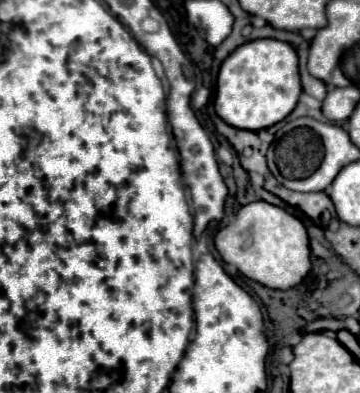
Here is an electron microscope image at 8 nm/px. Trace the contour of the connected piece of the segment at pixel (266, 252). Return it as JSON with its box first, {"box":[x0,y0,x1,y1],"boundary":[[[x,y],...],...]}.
{"box":[215,201,311,289],"boundary":[[[265,201],[243,205],[237,211],[235,221],[215,235],[215,249],[225,263],[235,265],[245,277],[269,289],[289,289],[297,285],[311,269],[309,239],[303,223],[285,209]]]}

